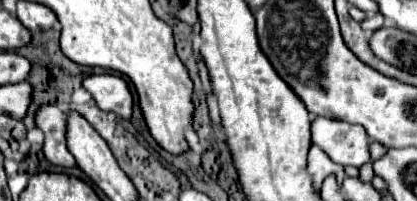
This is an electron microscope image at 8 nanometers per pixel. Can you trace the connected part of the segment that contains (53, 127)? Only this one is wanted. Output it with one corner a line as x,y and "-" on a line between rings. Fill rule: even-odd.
45,105
37,111
37,127
45,133
43,153
53,165
61,167
77,167
75,157
67,149
65,129
67,129
67,115
55,105

